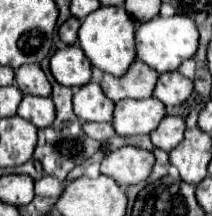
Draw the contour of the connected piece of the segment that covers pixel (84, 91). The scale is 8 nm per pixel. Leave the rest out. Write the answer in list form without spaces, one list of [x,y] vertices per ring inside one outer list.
[[[88,82],[74,94],[74,114],[84,122],[112,122],[114,102],[104,96],[100,84]]]

